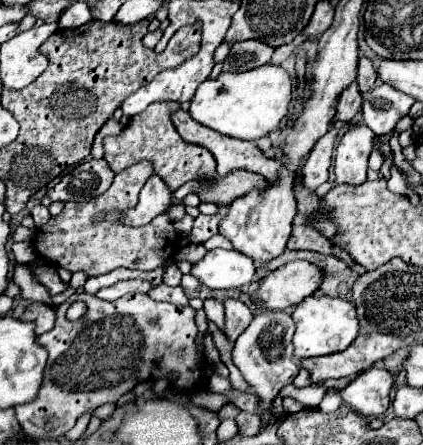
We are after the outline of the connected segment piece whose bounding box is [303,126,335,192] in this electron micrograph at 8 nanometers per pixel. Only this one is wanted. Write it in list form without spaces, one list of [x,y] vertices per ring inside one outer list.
[[[331,126],[331,130],[315,144],[315,150],[311,150],[309,160],[303,166],[303,186],[309,192],[315,192],[323,182],[327,182],[333,144],[335,144],[335,126]]]

